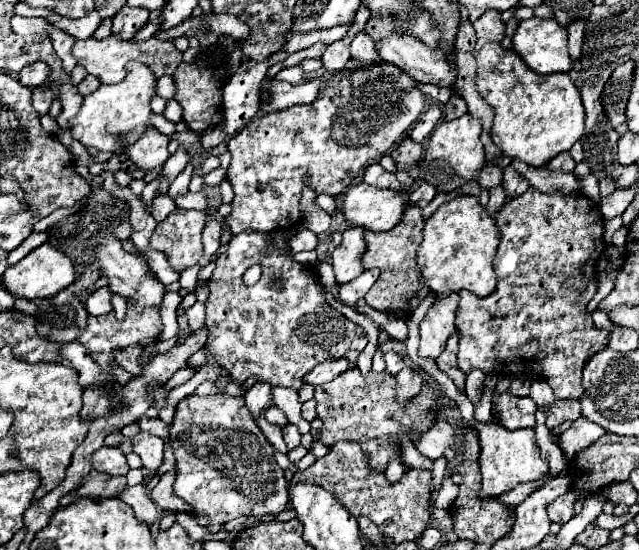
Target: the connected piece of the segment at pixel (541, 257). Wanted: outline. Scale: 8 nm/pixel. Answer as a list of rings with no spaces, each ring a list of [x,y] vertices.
[[[536,190],[512,198],[496,216],[500,230],[500,244],[494,258],[494,272],[498,276],[496,290],[490,296],[474,296],[466,290],[460,292],[460,304],[456,312],[456,326],[460,332],[458,366],[462,372],[478,368],[486,374],[516,374],[522,378],[540,378],[552,386],[556,398],[582,396],[582,364],[586,356],[592,356],[598,348],[608,344],[608,332],[598,330],[586,314],[590,294],[576,294],[580,290],[580,276],[586,276],[586,262],[590,260],[590,276],[594,274],[596,260],[602,256],[604,244],[604,220],[598,206],[584,194],[556,194],[546,196]]]

